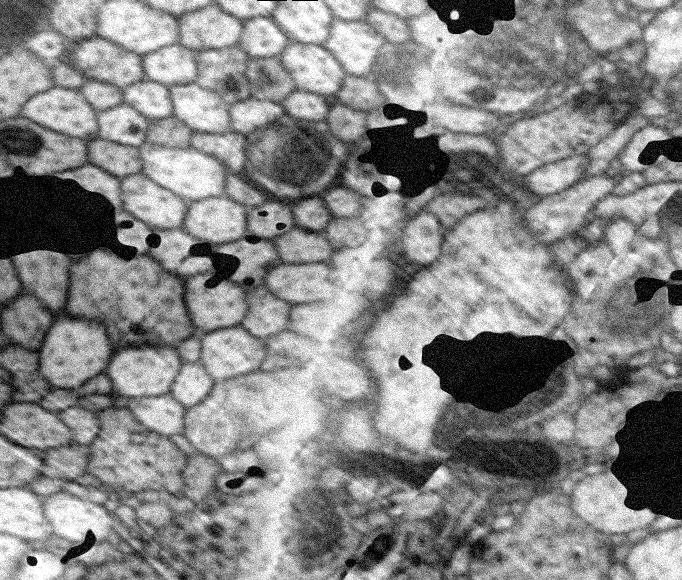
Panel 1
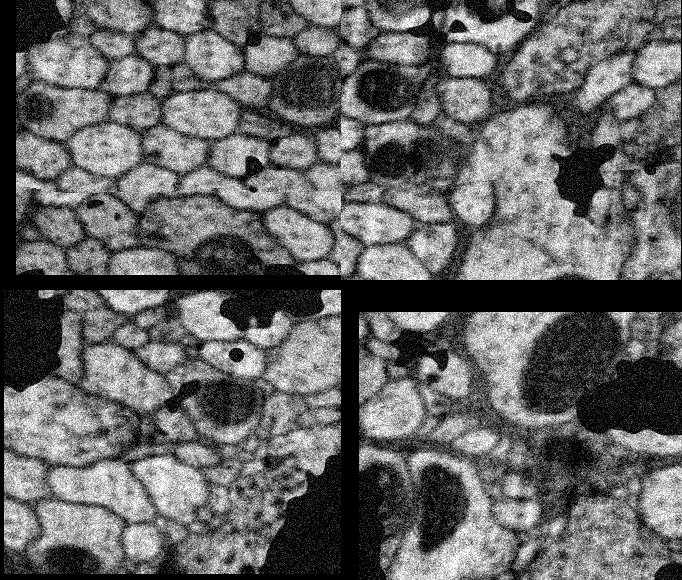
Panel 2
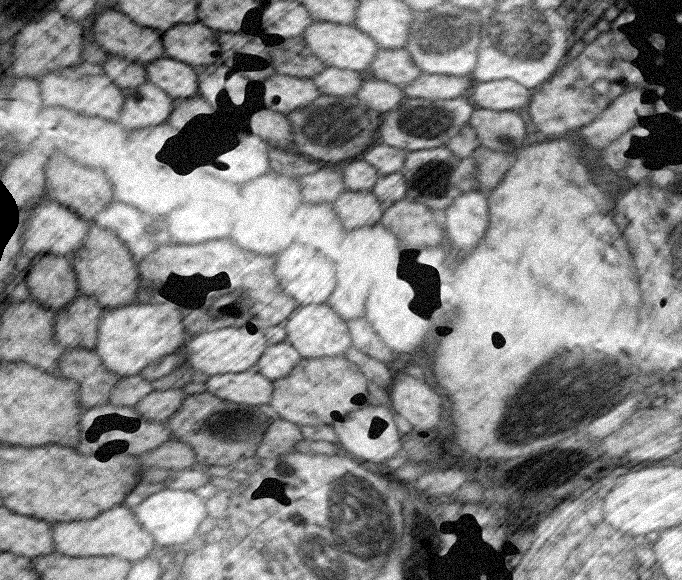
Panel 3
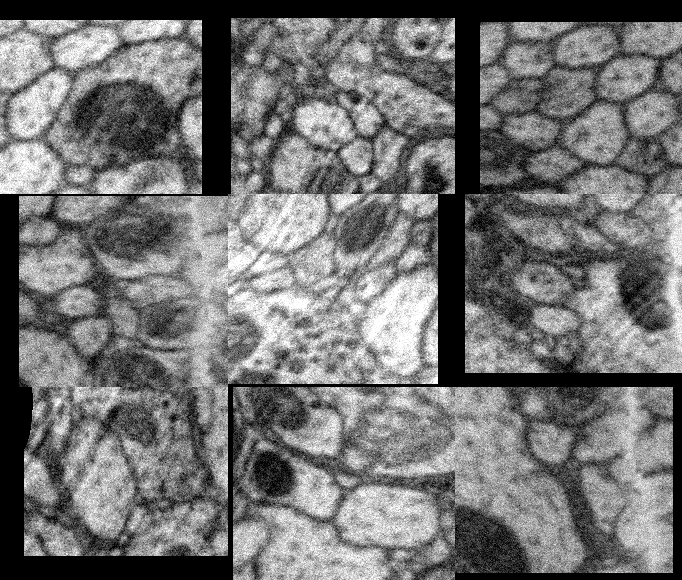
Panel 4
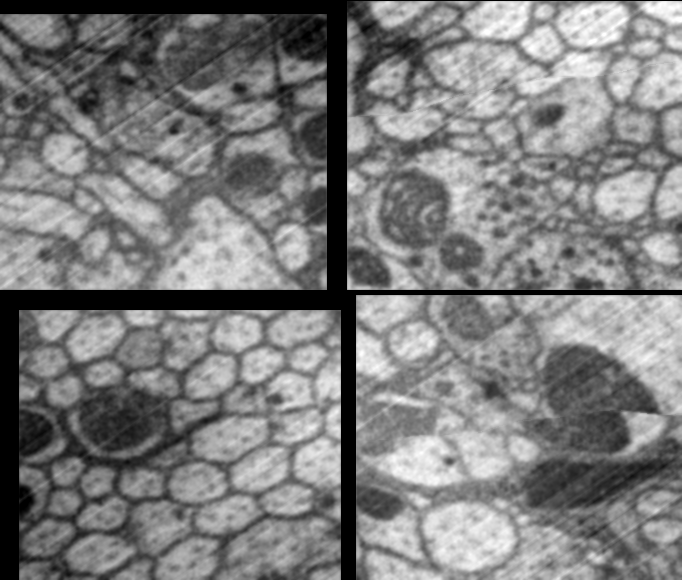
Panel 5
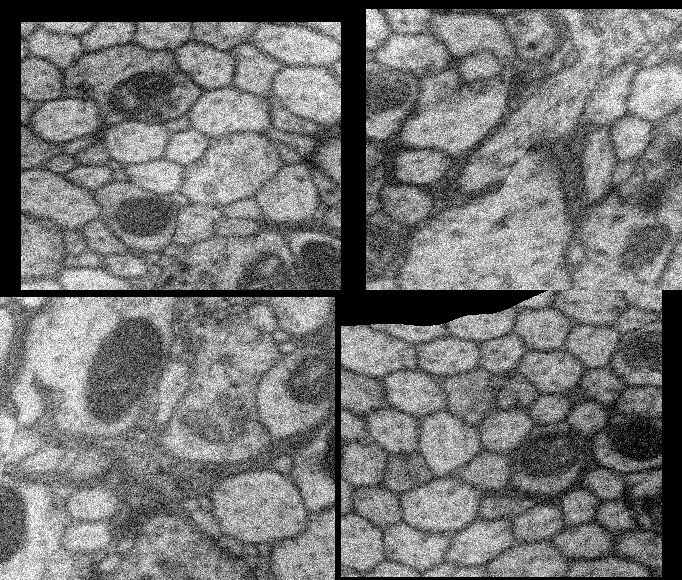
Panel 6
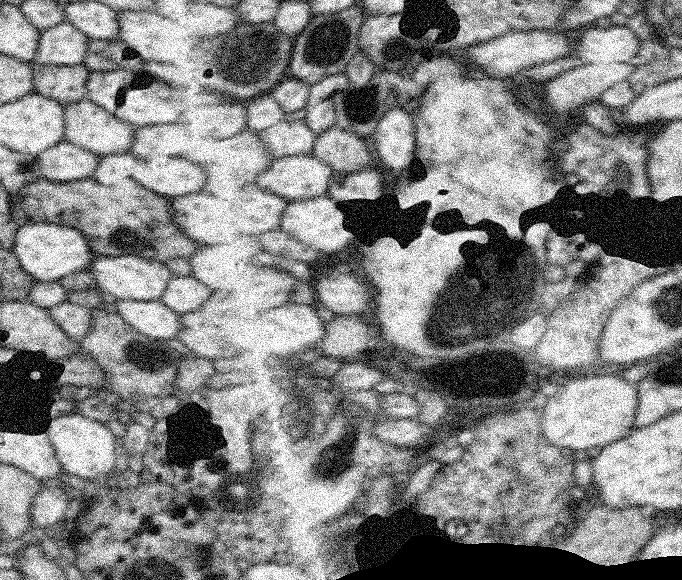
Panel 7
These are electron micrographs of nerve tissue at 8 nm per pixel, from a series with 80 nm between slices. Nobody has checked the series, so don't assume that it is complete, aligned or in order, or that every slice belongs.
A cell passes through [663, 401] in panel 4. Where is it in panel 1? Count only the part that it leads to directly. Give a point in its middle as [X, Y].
[313, 215]

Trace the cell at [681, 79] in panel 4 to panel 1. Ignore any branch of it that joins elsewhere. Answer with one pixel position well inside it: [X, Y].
[98, 59]

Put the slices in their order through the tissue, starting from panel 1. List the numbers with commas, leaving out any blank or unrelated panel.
1, 5, 7, 3, 2, 6, 4

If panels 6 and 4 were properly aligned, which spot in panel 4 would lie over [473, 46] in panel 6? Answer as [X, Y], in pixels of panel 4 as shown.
[36, 203]

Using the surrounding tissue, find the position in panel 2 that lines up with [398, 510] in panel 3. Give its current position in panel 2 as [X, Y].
[414, 481]

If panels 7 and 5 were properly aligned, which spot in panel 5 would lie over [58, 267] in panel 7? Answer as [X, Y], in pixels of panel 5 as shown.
[658, 11]

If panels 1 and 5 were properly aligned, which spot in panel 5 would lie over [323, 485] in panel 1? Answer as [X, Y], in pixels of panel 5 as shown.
[396, 175]

